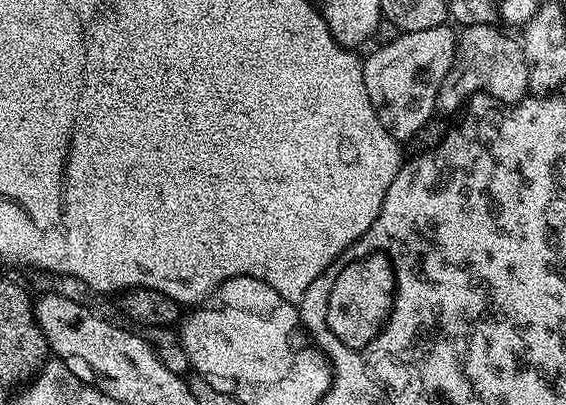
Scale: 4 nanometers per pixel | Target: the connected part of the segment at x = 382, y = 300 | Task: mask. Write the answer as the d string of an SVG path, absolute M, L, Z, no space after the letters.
M371 253L341 268L327 303L327 325L341 343L352 349L362 349L371 343L389 320L394 297L393 265L385 254Z

